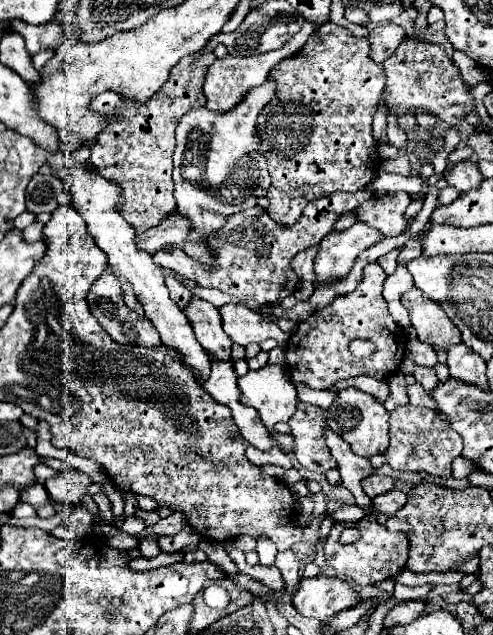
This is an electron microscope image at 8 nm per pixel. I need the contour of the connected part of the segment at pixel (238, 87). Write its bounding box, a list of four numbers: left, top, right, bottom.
[204,21,316,111]

